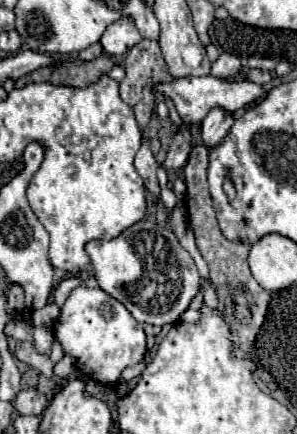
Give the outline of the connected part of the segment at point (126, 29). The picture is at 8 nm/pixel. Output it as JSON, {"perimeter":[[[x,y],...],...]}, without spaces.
{"perimeter":[[[121,17],[119,21],[111,23],[101,37],[101,45],[109,55],[123,55],[139,41],[141,41],[141,33],[137,31],[131,17]]]}

